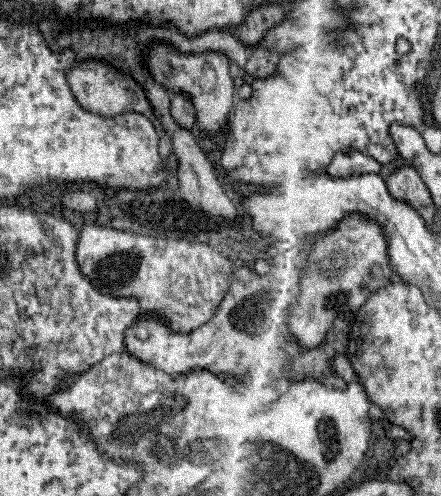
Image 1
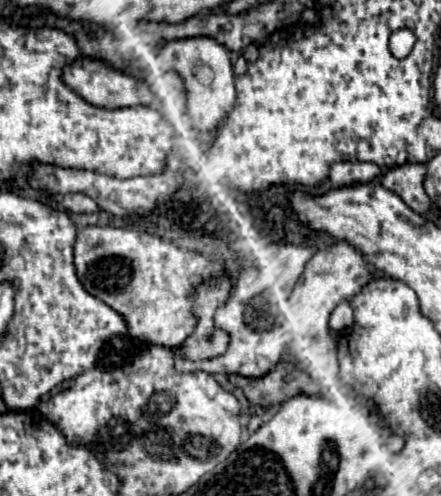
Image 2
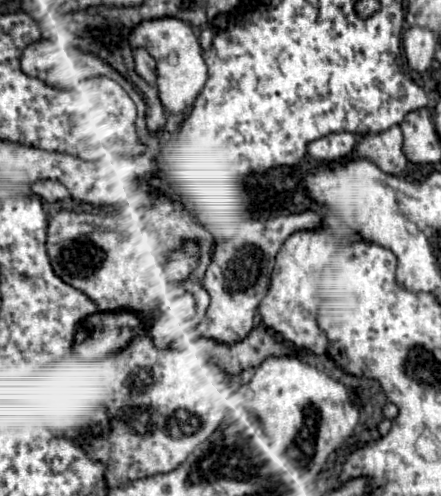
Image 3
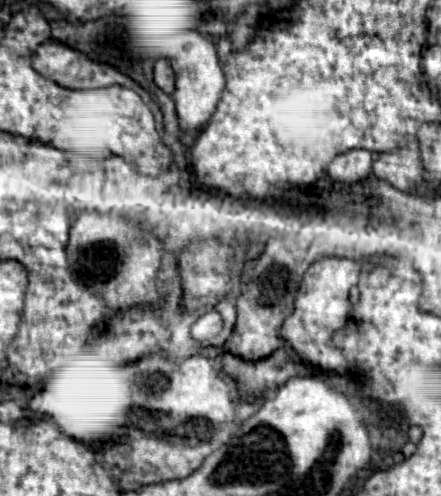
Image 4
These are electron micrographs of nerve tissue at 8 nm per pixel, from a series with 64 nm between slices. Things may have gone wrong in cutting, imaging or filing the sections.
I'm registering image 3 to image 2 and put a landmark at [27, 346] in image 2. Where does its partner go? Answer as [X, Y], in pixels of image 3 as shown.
[9, 334]

